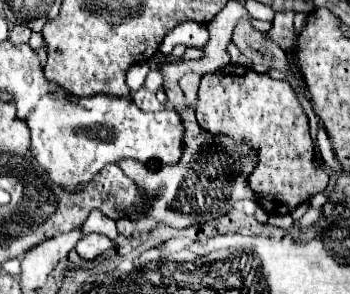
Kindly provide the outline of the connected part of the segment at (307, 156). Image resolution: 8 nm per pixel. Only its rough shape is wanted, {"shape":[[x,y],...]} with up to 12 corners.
{"shape":[[228,64],[196,118],[250,140],[250,188],[282,210],[326,190],[294,90]]}

